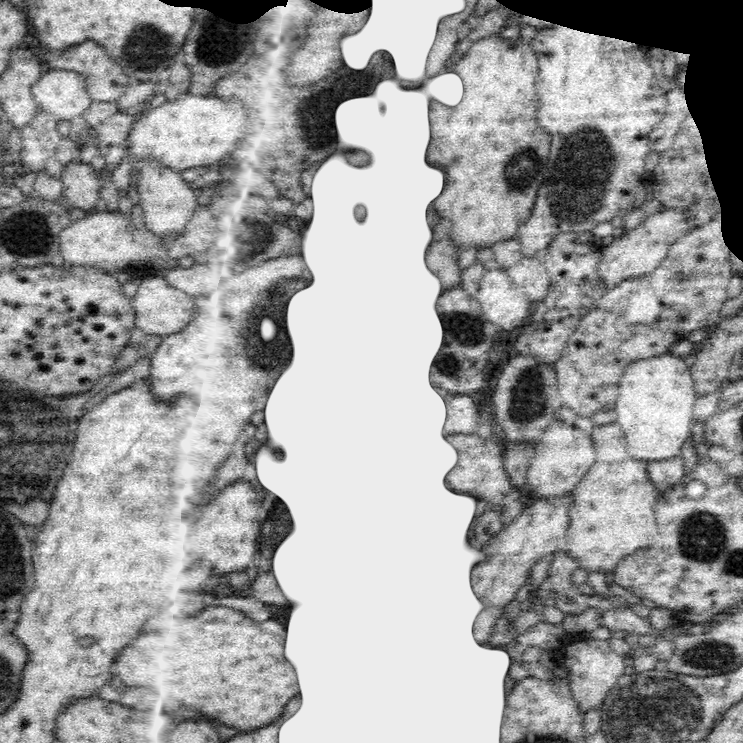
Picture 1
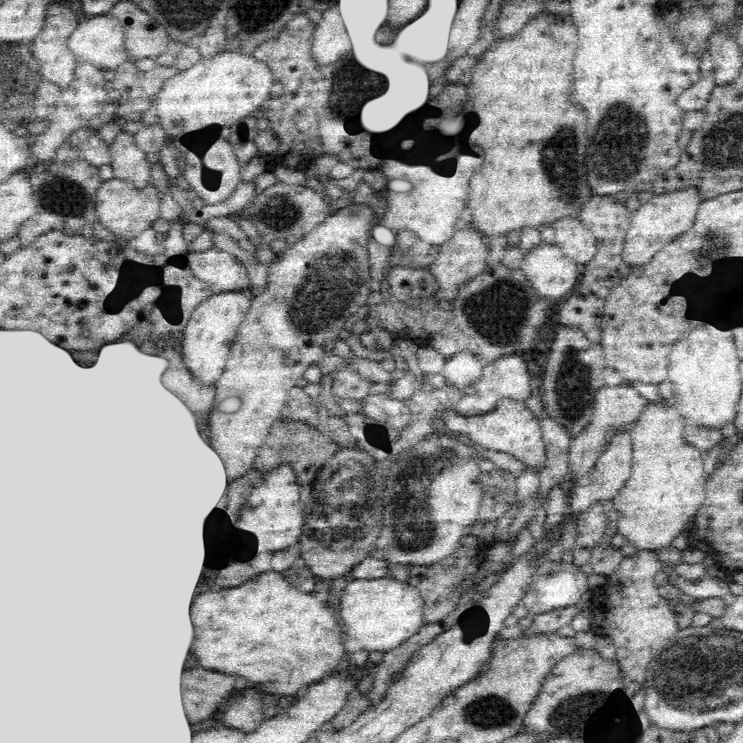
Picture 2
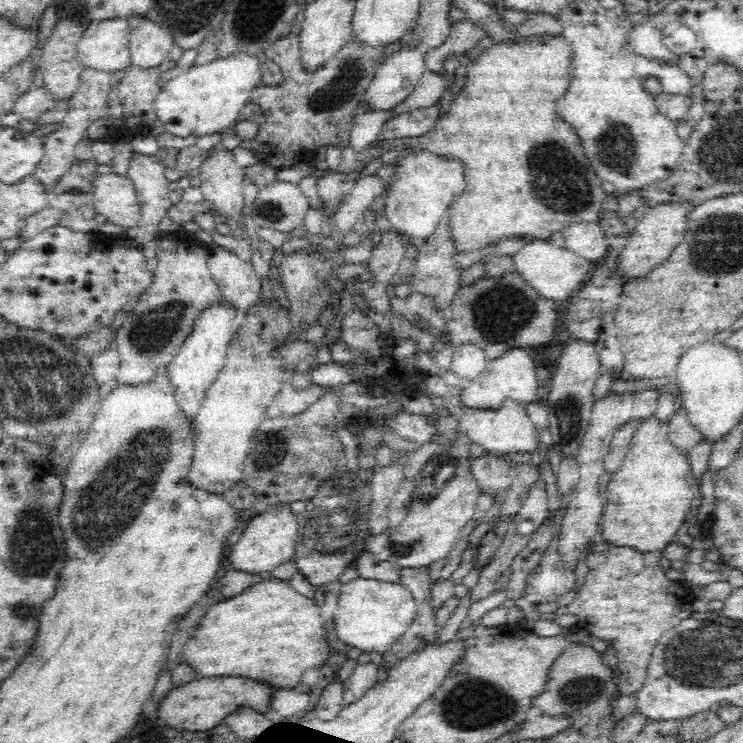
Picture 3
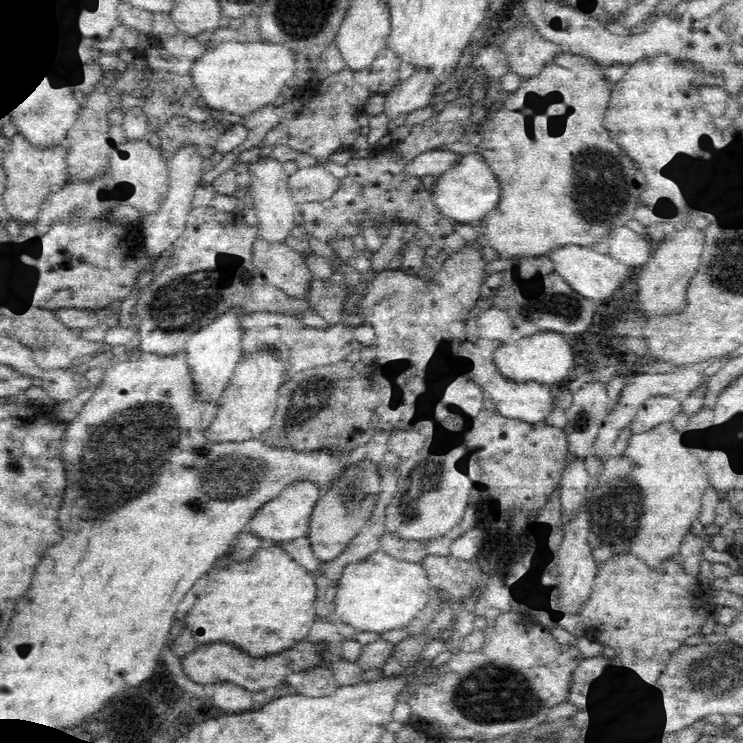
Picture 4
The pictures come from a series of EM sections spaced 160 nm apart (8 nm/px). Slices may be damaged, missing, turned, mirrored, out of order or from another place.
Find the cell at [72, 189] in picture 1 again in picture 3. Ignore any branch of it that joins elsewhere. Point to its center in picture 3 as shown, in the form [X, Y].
[151, 189]

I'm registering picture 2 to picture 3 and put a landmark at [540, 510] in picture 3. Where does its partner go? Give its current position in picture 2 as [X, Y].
[543, 513]

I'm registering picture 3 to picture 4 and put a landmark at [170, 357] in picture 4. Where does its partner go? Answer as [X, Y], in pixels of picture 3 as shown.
[141, 398]

